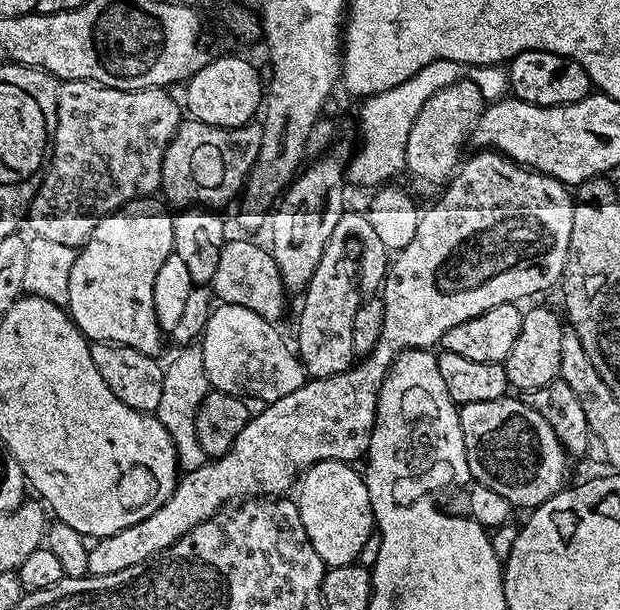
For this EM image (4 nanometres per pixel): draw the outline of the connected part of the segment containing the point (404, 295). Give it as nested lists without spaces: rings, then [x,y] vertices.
[[[476,152],[467,162],[468,159],[452,175],[435,199],[437,202],[419,215],[417,232],[410,244],[406,244],[391,259],[382,287],[386,320],[382,336],[378,336],[378,344],[374,344],[372,353],[341,374],[329,378],[312,378],[297,390],[289,389],[269,401],[265,405],[268,407],[261,414],[253,413],[242,432],[238,432],[230,449],[218,459],[205,461],[189,469],[192,471],[177,481],[172,497],[153,514],[146,516],[146,520],[130,528],[122,528],[122,532],[95,539],[88,548],[89,575],[119,576],[131,571],[134,564],[142,564],[142,560],[153,558],[158,552],[170,548],[170,544],[190,532],[192,527],[213,518],[225,506],[237,500],[287,495],[288,489],[297,485],[306,469],[318,461],[352,464],[356,462],[355,458],[363,459],[370,448],[372,430],[376,427],[376,405],[384,377],[399,354],[404,350],[435,347],[442,336],[454,328],[454,324],[462,324],[498,304],[519,303],[520,298],[540,294],[563,279],[570,248],[574,205],[569,187],[551,174],[530,170],[495,152]]]

